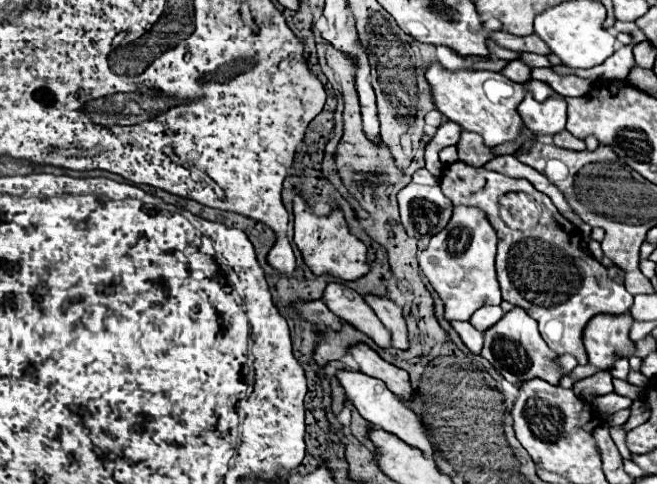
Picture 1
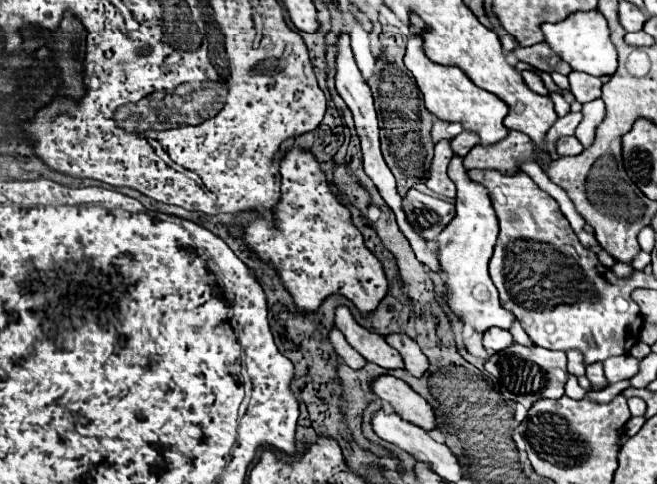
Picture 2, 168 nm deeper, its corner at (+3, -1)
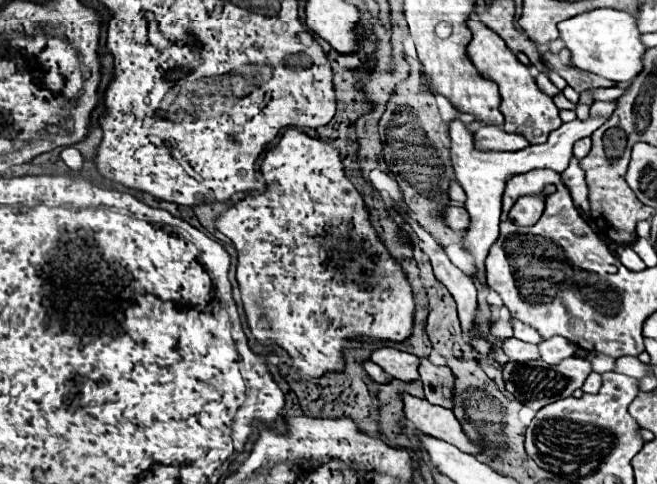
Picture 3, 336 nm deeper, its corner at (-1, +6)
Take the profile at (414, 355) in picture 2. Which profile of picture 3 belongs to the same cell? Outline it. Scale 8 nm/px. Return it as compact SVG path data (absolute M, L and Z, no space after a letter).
M421 357L419 379L425 387L425 399L433 405L453 407L453 373L449 367L439 367L431 363L427 357Z

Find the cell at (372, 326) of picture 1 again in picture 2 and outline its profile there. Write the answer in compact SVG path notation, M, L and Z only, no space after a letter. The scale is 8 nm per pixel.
M339 306L337 308L337 316L335 316L335 326L343 332L345 340L367 360L373 362L385 370L395 370L395 368L405 368L401 354L395 352L395 348L391 348L383 336L373 334L369 330L365 330L363 326L359 326L349 308Z

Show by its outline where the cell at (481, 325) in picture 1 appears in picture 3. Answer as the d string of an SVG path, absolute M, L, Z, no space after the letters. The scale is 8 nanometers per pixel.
M515 337L503 339L501 349L505 351L505 355L507 355L511 361L519 361L519 363L525 363L525 361L529 361L529 359L537 359L537 357L539 357L537 345L519 341L519 339L515 339Z

